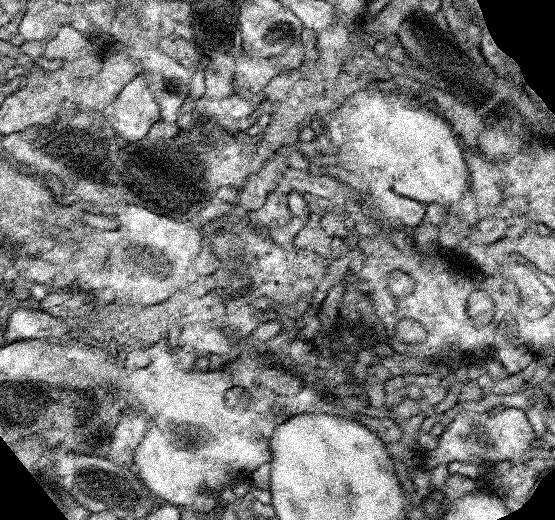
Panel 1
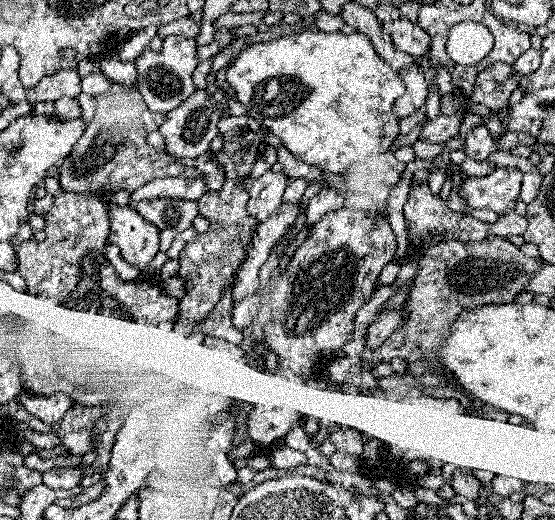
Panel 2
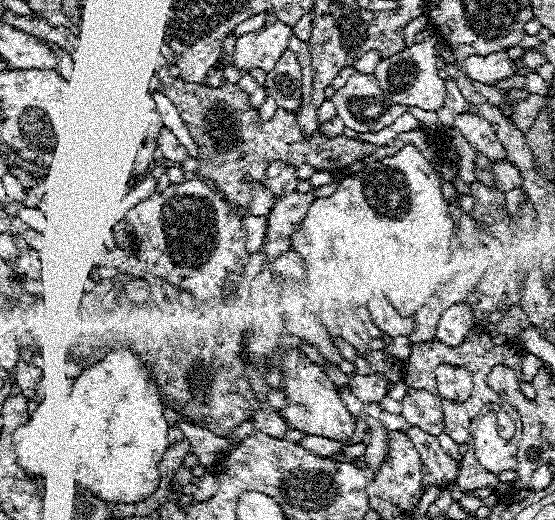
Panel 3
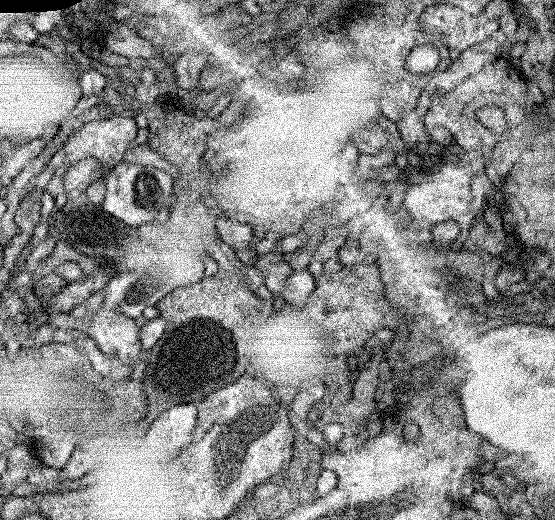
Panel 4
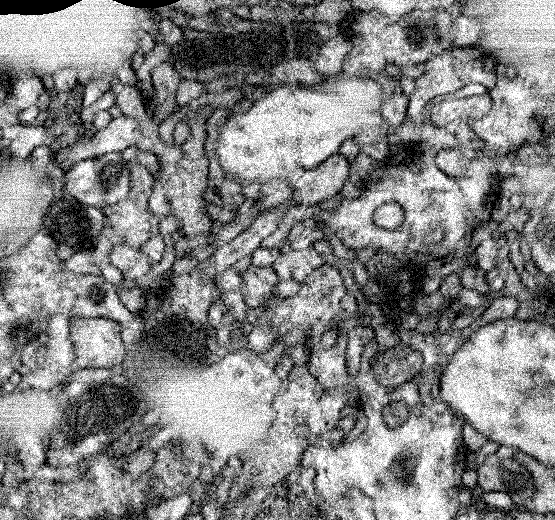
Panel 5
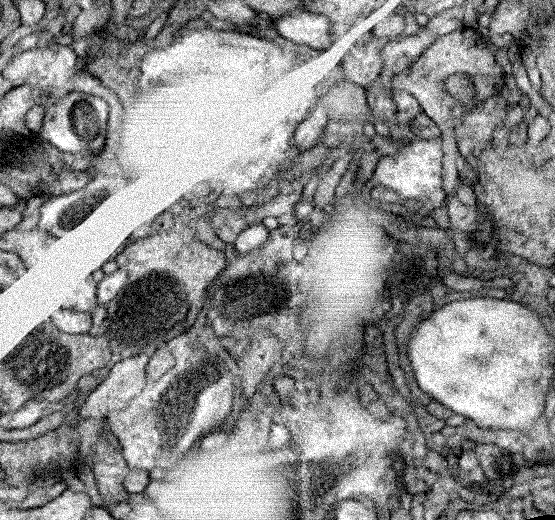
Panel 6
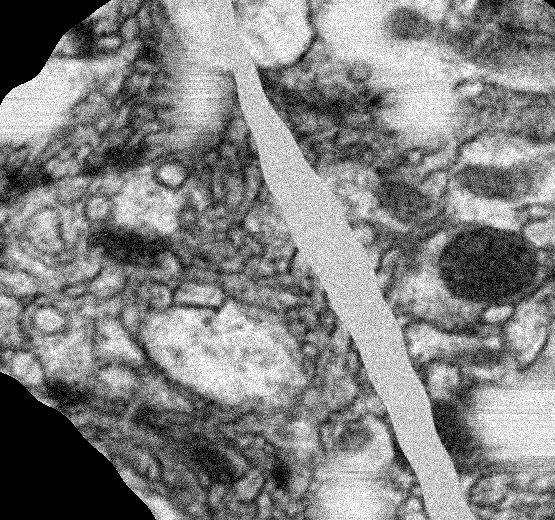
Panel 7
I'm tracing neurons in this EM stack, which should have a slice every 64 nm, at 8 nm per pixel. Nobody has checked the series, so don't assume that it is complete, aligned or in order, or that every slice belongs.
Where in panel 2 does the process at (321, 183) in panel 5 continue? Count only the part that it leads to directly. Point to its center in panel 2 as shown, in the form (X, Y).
(417, 89)

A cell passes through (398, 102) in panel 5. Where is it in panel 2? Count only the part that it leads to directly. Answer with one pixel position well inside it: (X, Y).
(479, 145)

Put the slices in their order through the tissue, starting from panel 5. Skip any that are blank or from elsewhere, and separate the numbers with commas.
5, 1, 7, 4, 6, 3, 2

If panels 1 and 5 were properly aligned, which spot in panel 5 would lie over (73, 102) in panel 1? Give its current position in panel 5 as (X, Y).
(56, 385)

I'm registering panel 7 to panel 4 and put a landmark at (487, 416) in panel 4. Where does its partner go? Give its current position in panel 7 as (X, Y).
(297, 28)

